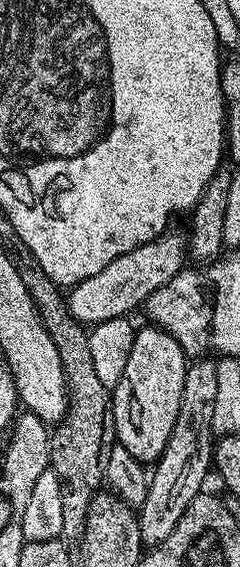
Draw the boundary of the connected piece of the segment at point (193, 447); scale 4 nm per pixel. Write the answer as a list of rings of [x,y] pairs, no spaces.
[[[208,357],[193,360],[186,368],[180,412],[177,413],[172,434],[164,453],[153,466],[145,499],[138,508],[138,524],[143,546],[151,547],[167,540],[187,511],[189,502],[203,490],[202,485],[213,464],[216,436],[212,420],[216,396],[216,361]]]

